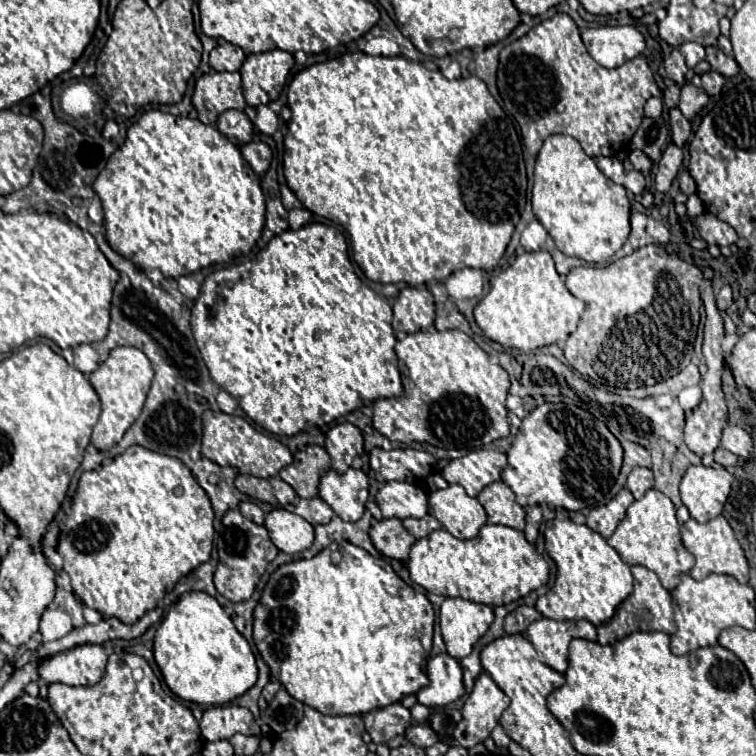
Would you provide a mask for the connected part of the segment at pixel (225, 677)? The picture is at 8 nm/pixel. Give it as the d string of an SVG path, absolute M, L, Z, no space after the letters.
M183 592L169 608L155 632L153 654L169 690L187 702L227 704L257 682L257 664L249 642L237 632L221 604L205 592Z

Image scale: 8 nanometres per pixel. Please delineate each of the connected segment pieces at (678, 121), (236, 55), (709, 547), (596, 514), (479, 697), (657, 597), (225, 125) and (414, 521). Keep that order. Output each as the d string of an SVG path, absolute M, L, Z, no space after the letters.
M679 108L669 110L669 126L671 126L671 138L677 146L683 146L691 134L689 120L679 112Z
M219 42L219 46L215 46L209 54L209 64L219 70L219 72L235 72L241 68L245 60L245 54L239 46L233 46L229 42Z
M717 516L715 520L709 520L705 524L695 522L693 518L687 520L681 526L681 542L695 556L695 566L689 572L695 580L703 580L709 574L727 574L727 576L733 576L735 580L739 580L741 584L747 584L747 580L749 580L747 558L737 542L729 522L723 516Z
M621 488L619 494L611 502L593 508L587 514L587 526L599 532L603 538L609 538L615 532L617 524L625 518L625 510L629 508L631 502L633 502L631 492L627 488Z
M481 672L463 704L463 718L453 730L455 742L463 748L471 748L483 742L499 724L499 718L507 706L509 698L505 692L491 680L487 672Z
M631 566L631 572L633 572L633 578L635 578L635 588L617 606L613 618L607 624L597 626L597 642L599 644L609 644L611 640L621 640L631 632L649 632L649 630L659 630L659 632L665 632L665 634L675 632L671 594L661 586L657 574L651 572L645 566Z
M243 110L221 112L215 124L219 132L223 132L235 146L243 146L253 140L253 124Z
M427 514L423 518L405 518L403 520L403 526L415 538L423 538L423 536L429 536L433 530L439 530L441 528L441 522L435 516Z

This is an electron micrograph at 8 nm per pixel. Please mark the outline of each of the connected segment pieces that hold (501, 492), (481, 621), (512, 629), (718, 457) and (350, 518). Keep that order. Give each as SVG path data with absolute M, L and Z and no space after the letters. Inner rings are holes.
M501 480L483 488L477 500L485 508L489 524L503 524L515 530L525 528L525 510L515 502L515 494Z
M445 598L439 612L439 624L447 652L455 660L469 656L473 644L487 632L491 622L491 606L463 598Z
M523 604L505 616L505 632L507 634L517 634L517 632L523 634L527 630L527 626L537 618L541 618L541 614L535 608Z
M717 448L715 454L713 454L713 458L715 458L717 464L721 464L721 466L725 466L725 468L737 464L737 456L735 456L733 452L727 452L725 448Z
M349 468L343 474L327 470L319 480L319 498L323 498L345 522L355 522L363 516L367 496L369 482L363 470Z

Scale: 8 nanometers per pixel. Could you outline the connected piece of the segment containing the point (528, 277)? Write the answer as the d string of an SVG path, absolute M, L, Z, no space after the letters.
M523 252L517 260L495 278L489 278L489 292L473 308L481 332L505 348L533 352L541 346L565 342L577 328L585 304L577 300L557 274L549 252Z

